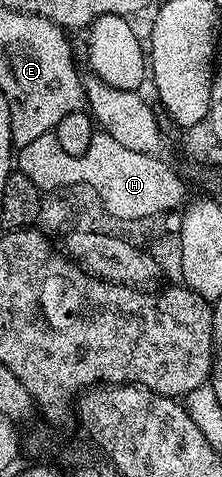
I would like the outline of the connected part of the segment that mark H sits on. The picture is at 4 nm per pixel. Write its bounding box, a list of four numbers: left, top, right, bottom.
[16,130,184,218]

